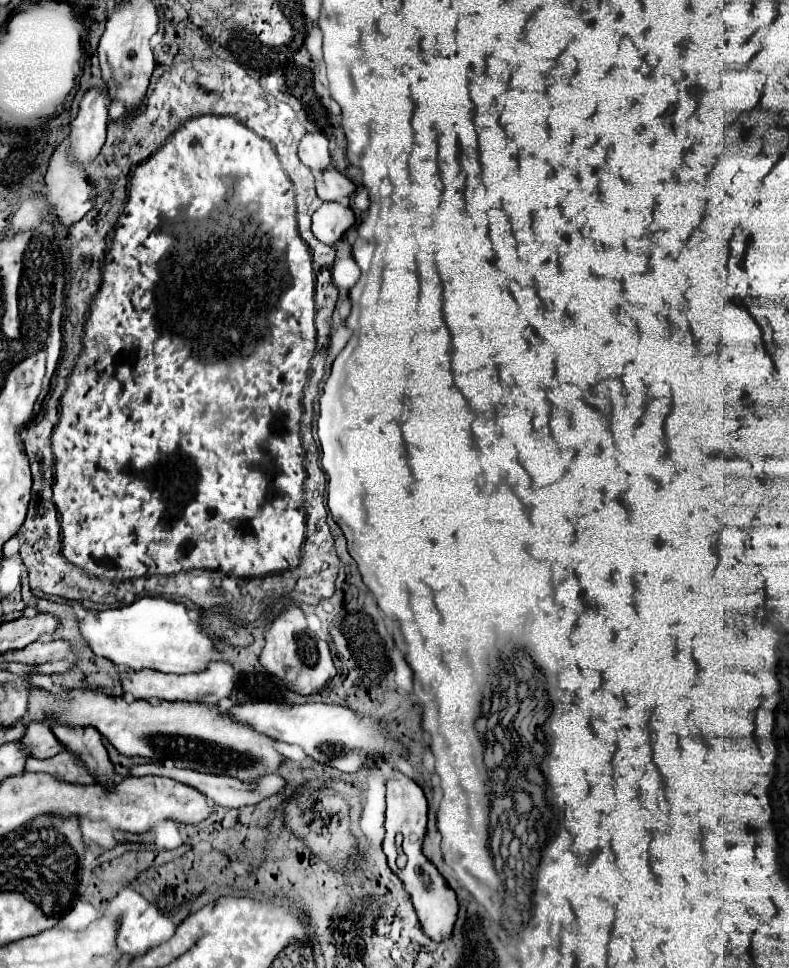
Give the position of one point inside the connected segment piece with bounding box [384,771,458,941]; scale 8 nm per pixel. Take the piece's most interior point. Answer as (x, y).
(435, 903)

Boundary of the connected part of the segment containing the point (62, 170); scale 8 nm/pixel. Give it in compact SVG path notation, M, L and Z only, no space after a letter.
M62 143L54 151L46 173L46 201L50 215L70 227L90 211L94 197L96 191L86 181L84 167L74 167L74 163L66 159L66 143Z

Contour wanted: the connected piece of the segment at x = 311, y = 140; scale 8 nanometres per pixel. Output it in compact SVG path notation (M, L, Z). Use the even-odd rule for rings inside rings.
M308 133L298 147L300 161L312 171L326 171L332 161L328 153L328 139L322 133Z

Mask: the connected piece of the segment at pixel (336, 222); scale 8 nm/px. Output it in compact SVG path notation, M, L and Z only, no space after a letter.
M324 203L312 217L312 233L326 245L336 247L344 233L356 223L350 207L342 203Z

